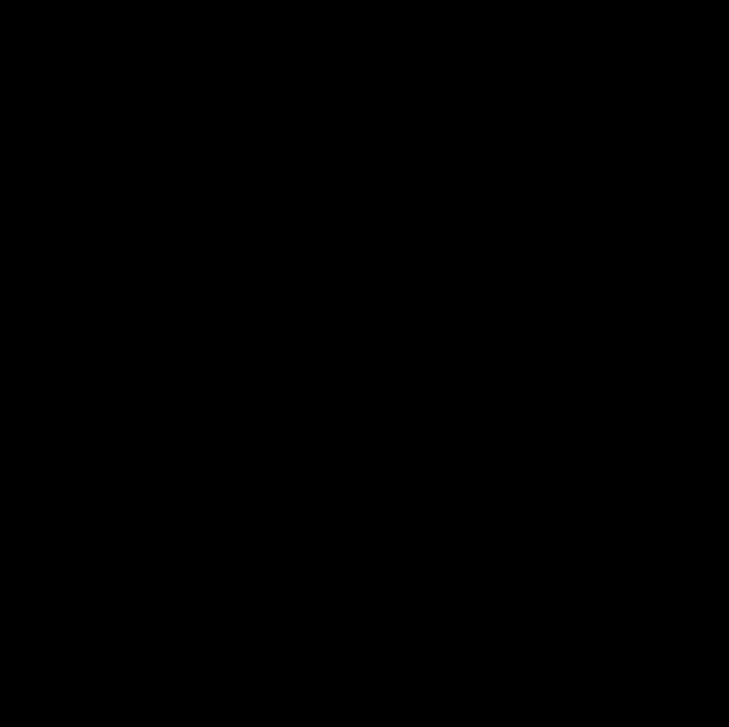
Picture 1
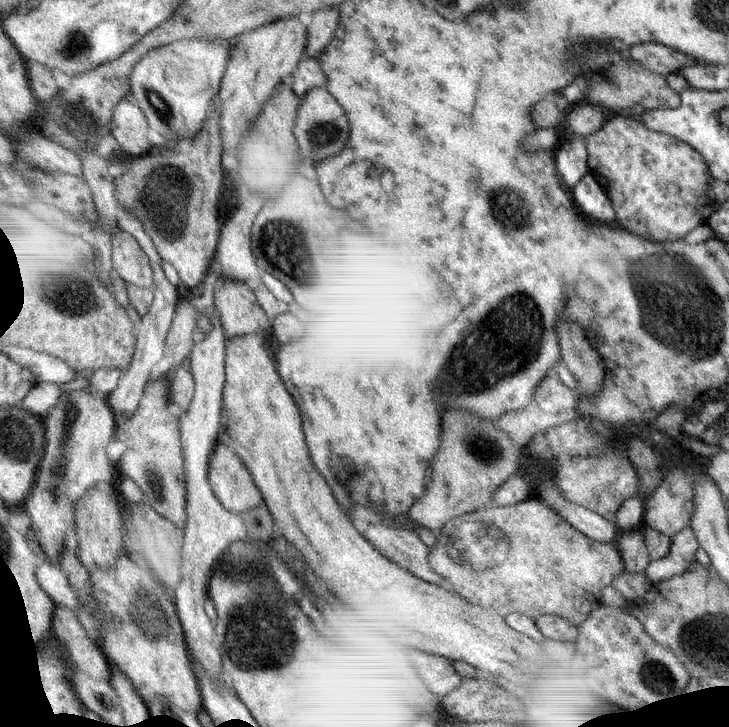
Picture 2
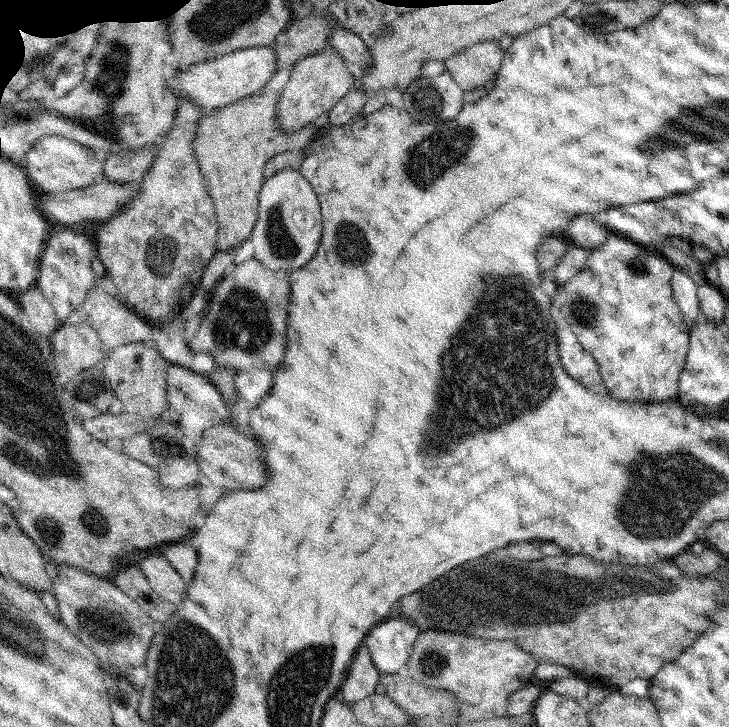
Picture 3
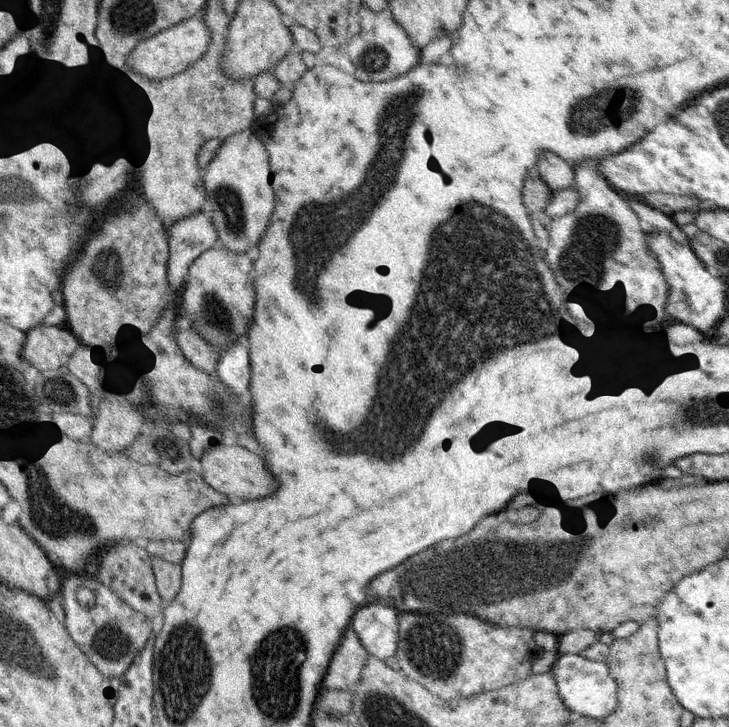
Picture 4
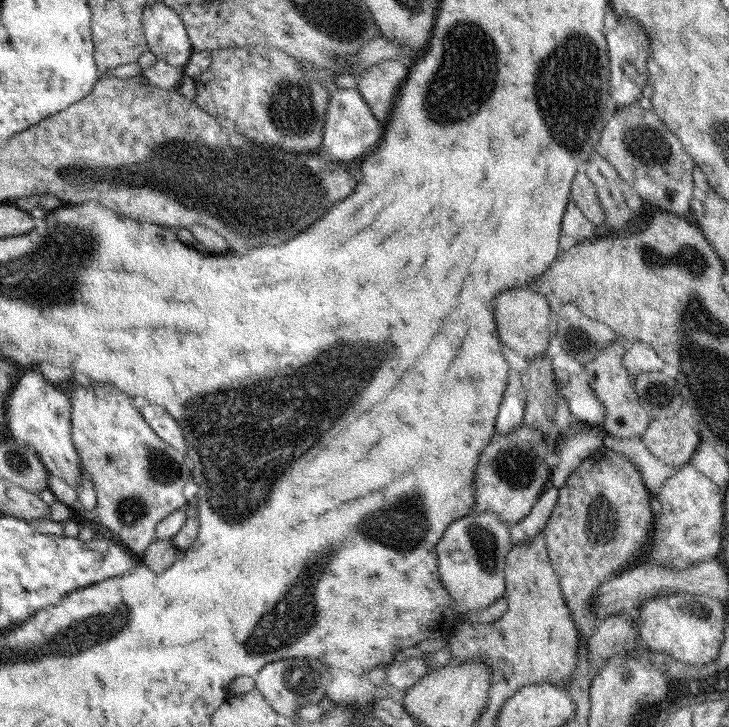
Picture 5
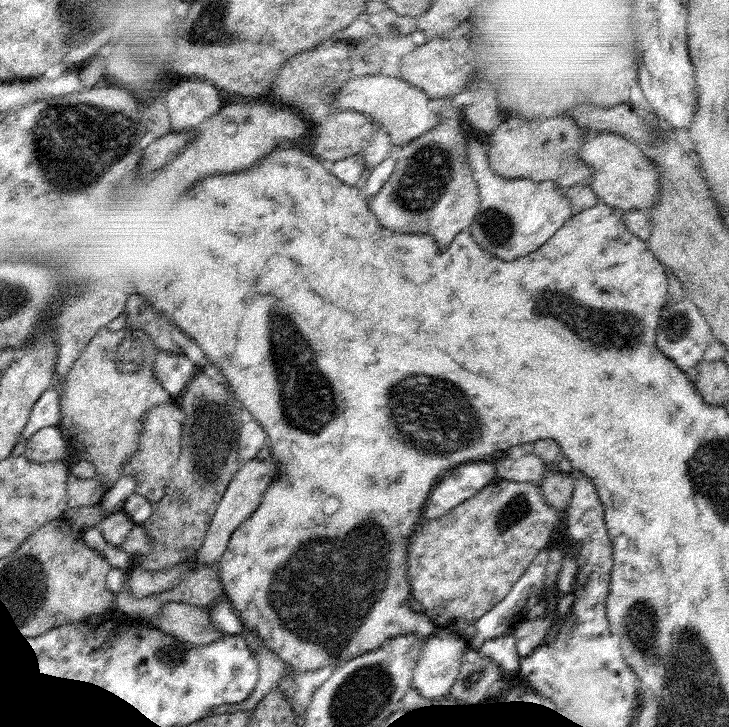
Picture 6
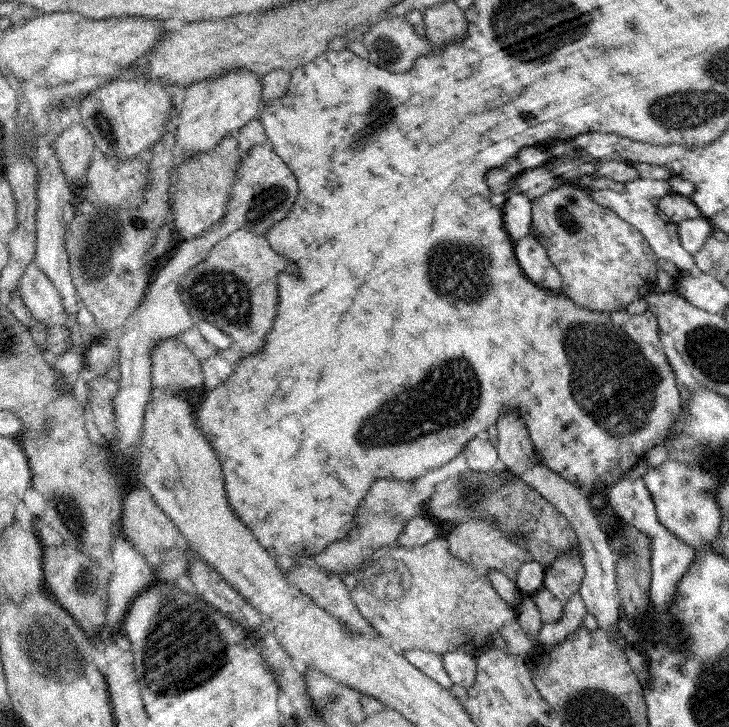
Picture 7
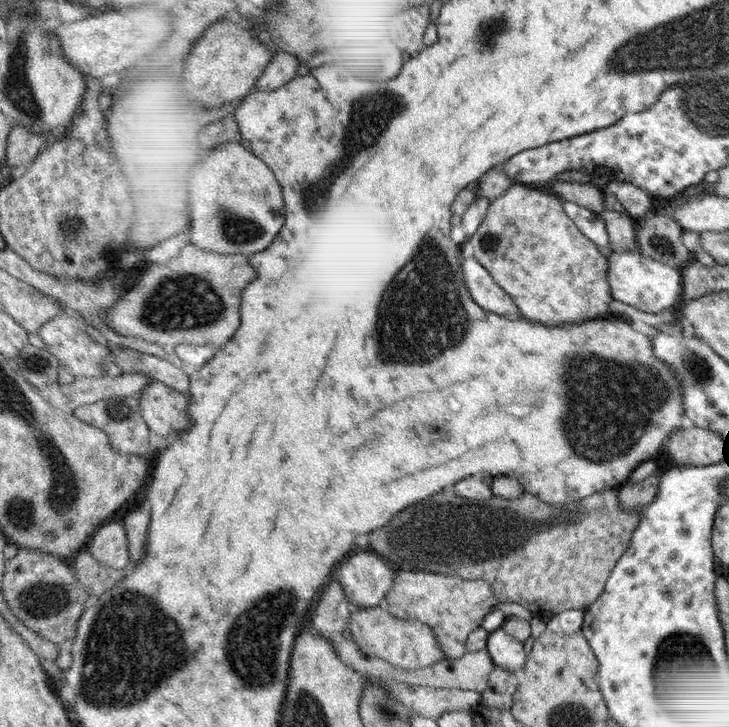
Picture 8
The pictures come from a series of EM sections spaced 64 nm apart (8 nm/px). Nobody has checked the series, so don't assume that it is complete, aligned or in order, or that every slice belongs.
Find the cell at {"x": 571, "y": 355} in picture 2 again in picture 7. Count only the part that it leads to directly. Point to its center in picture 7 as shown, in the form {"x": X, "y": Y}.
{"x": 600, "y": 591}

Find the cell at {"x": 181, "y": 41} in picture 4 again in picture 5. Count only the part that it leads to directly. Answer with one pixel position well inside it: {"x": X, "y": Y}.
{"x": 533, "y": 708}

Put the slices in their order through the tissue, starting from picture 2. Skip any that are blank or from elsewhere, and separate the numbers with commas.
2, 7, 6, 8, 3, 5, 4

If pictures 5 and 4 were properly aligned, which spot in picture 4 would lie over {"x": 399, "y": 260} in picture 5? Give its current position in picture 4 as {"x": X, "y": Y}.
{"x": 343, "y": 520}

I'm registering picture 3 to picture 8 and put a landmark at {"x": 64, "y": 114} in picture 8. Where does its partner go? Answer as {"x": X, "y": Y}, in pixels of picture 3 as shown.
{"x": 162, "y": 149}

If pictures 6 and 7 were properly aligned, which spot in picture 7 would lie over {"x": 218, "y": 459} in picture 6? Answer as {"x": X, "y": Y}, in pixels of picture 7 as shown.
{"x": 493, "y": 490}

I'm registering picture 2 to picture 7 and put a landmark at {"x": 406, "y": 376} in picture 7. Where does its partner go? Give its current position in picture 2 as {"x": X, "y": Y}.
{"x": 470, "y": 319}

